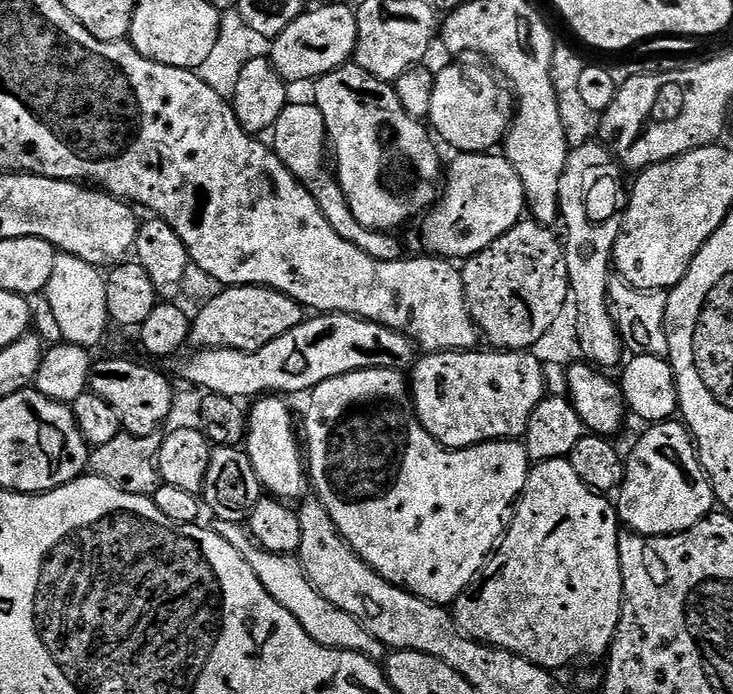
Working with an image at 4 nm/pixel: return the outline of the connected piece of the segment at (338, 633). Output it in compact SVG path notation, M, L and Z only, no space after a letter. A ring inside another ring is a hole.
M213 519L210 527L219 536L226 538L226 542L230 542L230 546L234 546L234 550L238 550L244 555L246 562L250 562L250 570L254 570L254 574L258 574L258 582L262 582L262 586L266 586L266 594L270 594L270 598L274 598L274 602L278 602L286 610L290 610L290 614L294 614L294 618L298 618L302 630L306 630L306 634L310 634L310 638L314 638L314 642L327 648L347 649L349 647L348 632L359 633L361 631L359 622L350 614L338 610L338 606L326 602L326 598L322 598L322 594L318 594L318 590L314 590L310 578L306 578L304 568L295 555L283 556L267 552L252 539L244 524Z

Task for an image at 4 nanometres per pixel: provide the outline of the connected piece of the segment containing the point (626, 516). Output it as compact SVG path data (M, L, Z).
M680 422L654 424L643 430L640 441L626 456L624 482L618 489L620 500L615 501L616 515L627 531L638 536L674 536L690 530L716 504L712 484L696 453L696 442Z

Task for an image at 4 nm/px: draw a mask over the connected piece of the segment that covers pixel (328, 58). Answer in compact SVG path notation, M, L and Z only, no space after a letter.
M328 4L325 8L314 8L304 11L297 20L290 22L290 26L286 26L286 30L282 30L280 36L271 41L272 65L286 82L315 82L355 57L358 38L355 11L344 4Z

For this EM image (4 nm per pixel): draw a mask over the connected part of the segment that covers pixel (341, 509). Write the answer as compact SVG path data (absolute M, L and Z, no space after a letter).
M367 368L366 370L354 370L350 374L342 374L338 378L330 378L317 388L312 389L307 400L308 413L304 416L304 428L302 424L302 436L306 441L306 471L314 492L316 488L315 495L330 514L334 526L342 534L344 541L379 576L386 578L386 582L390 582L431 604L455 605L456 599L468 588L471 588L472 583L478 579L480 571L488 563L492 553L504 539L508 525L512 523L514 509L520 495L524 493L524 487L528 481L530 461L527 448L516 440L490 440L486 444L476 444L472 448L457 448L455 450L443 448L420 424L420 419L416 417L412 407L409 381L403 371L395 368Z

